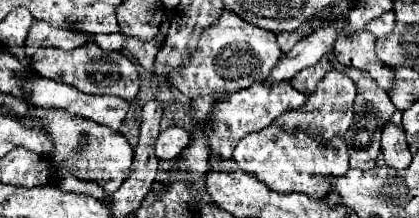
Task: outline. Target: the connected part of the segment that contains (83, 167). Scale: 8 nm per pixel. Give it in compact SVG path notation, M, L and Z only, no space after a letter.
M32 106L30 112L22 116L22 120L22 124L26 124L28 128L36 128L36 124L42 124L42 130L54 140L54 152L48 156L48 160L56 164L66 164L66 168L70 166L70 174L78 180L96 182L108 194L112 194L122 186L122 182L130 174L134 152L122 134L84 120L80 116L72 116L70 112L46 110L38 106Z

